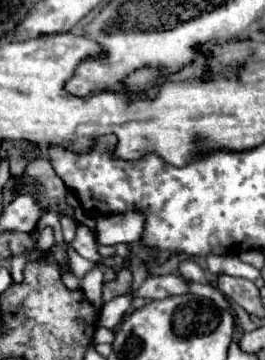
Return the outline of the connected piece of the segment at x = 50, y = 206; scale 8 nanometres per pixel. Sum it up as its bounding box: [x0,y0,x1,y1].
[16,158,74,218]

